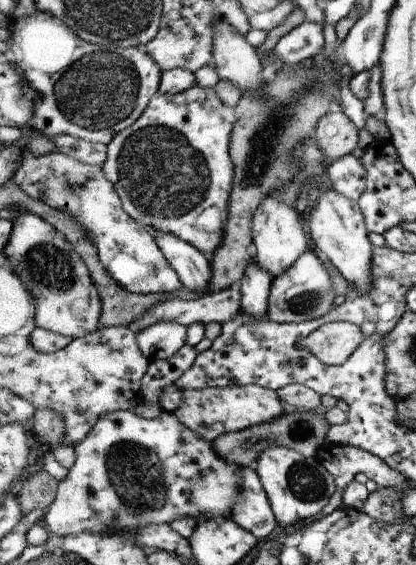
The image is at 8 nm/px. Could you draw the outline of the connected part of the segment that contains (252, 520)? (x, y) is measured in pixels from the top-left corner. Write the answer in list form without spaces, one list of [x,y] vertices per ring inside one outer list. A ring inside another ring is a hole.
[[[241,466],[241,506],[233,512],[233,521],[241,526],[241,529],[249,530],[258,538],[265,539],[275,531],[276,517],[273,515],[268,494],[254,466]]]

